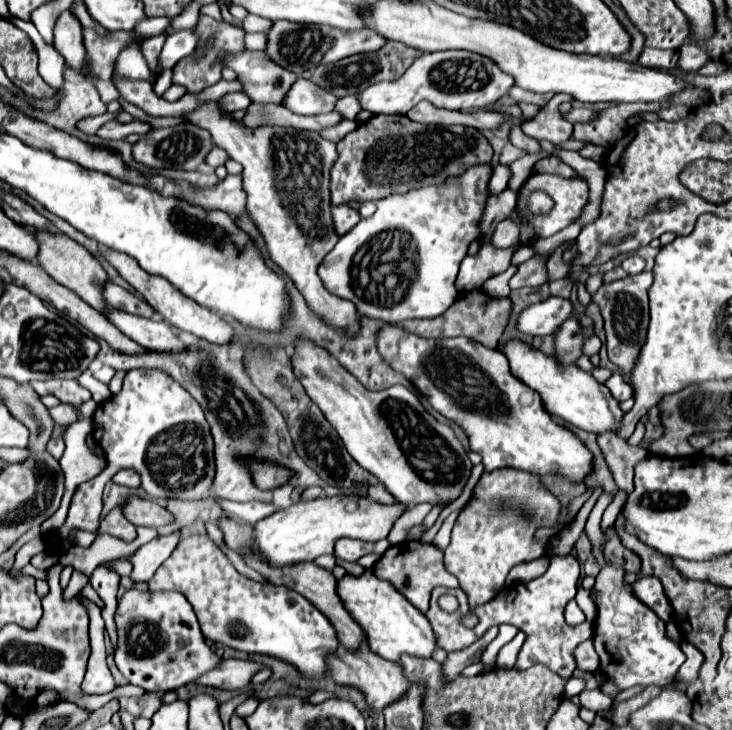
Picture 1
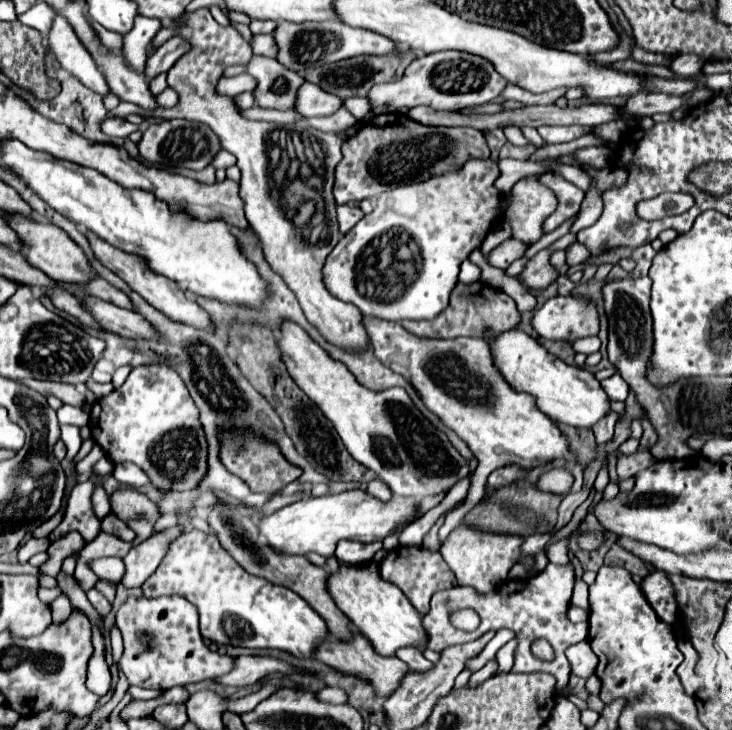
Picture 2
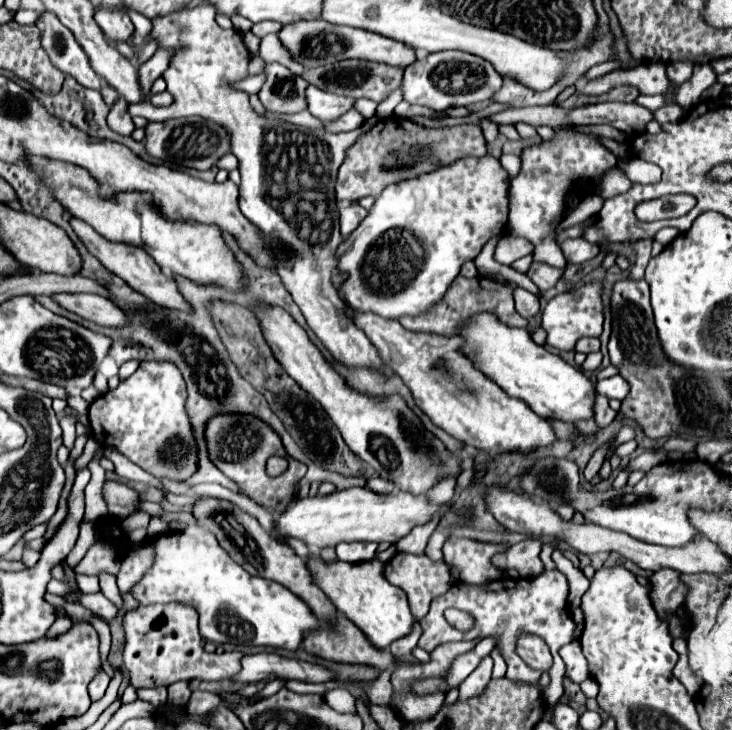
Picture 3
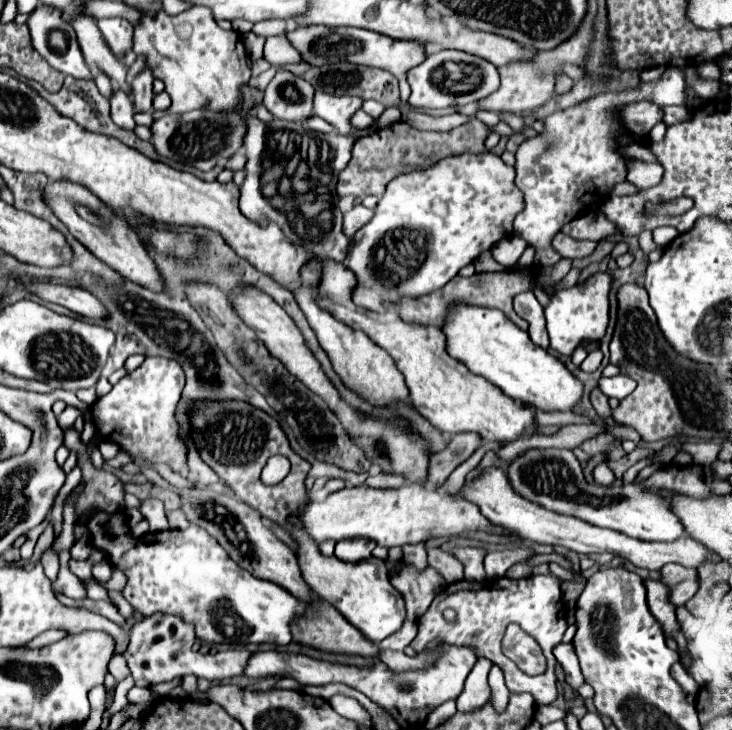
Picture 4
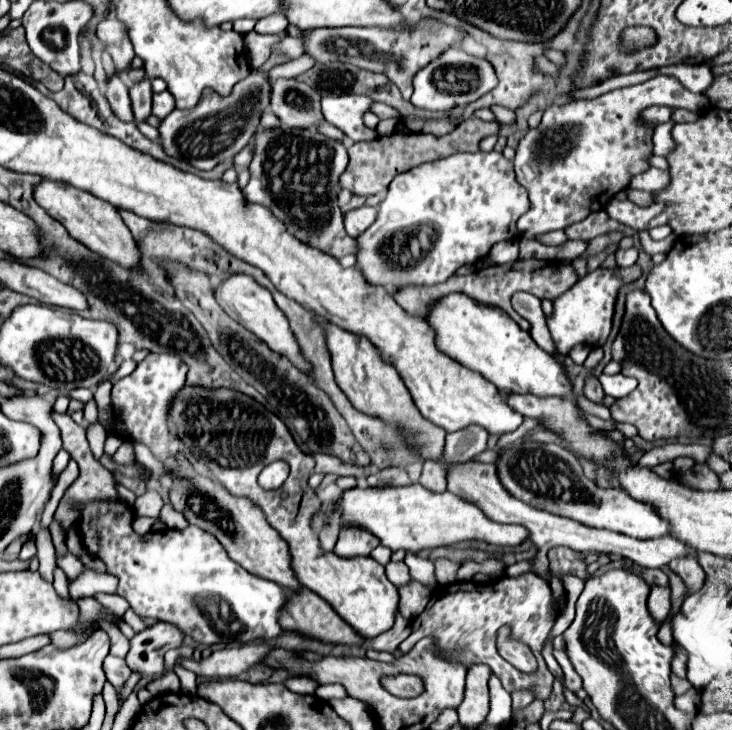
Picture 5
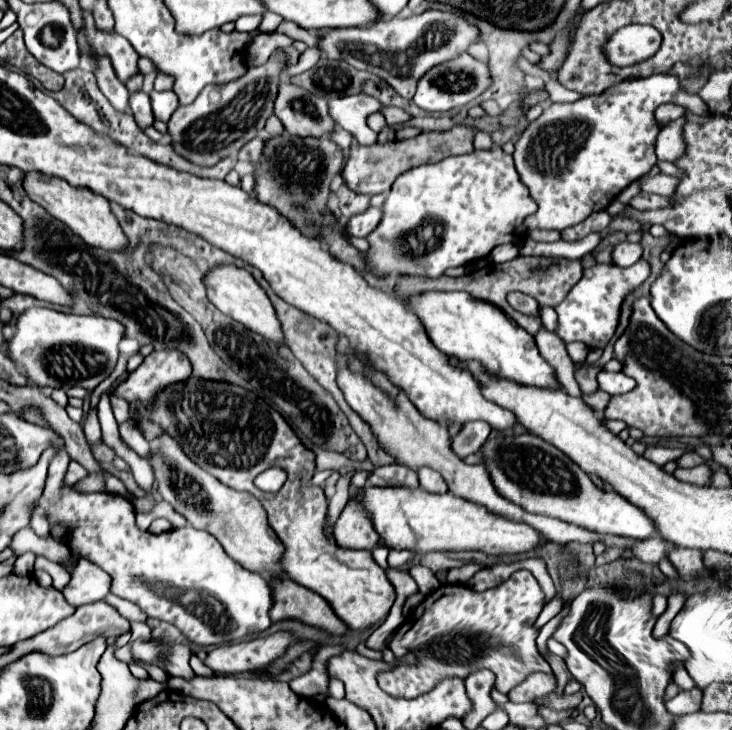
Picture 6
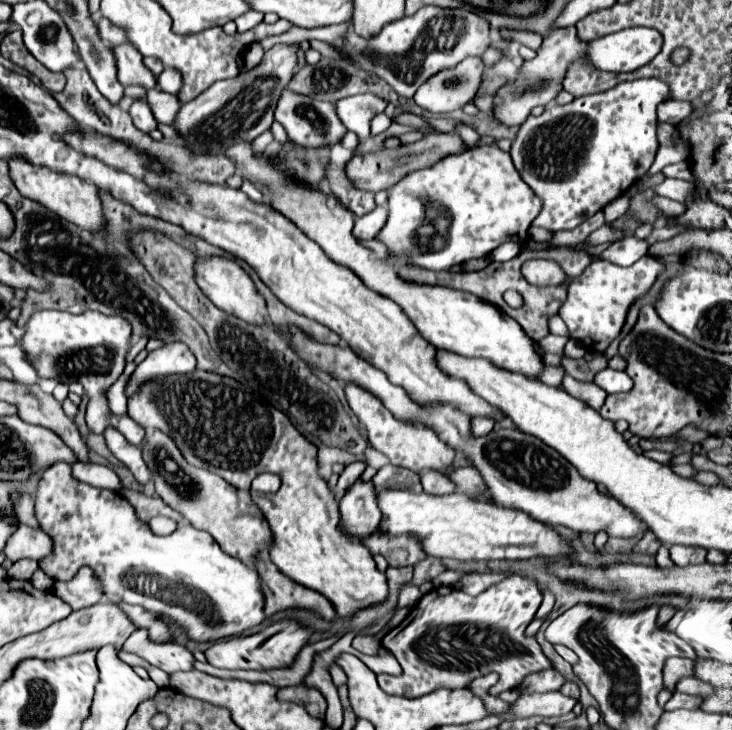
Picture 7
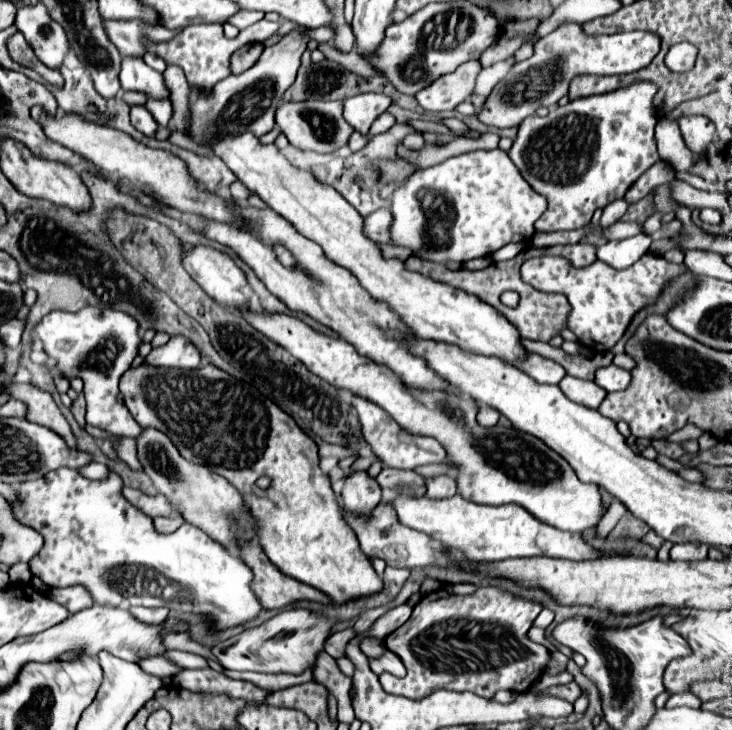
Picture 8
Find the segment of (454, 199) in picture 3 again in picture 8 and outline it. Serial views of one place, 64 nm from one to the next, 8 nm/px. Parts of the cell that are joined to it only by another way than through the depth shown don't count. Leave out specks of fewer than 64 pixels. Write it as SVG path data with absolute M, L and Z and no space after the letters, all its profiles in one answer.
M500 148L474 150L454 158L448 158L436 166L410 176L404 186L398 186L392 194L392 240L398 246L412 248L416 256L434 262L468 262L472 258L488 256L510 242L526 242L534 236L534 222L544 214L548 202L538 194L518 172L514 162Z

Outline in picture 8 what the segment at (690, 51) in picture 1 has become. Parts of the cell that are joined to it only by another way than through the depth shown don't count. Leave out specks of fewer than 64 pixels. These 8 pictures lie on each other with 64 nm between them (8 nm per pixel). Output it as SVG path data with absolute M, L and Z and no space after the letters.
M636 82L628 88L620 88L616 92L608 92L608 94L596 94L596 96L588 96L588 98L578 98L578 100L572 100L568 102L566 106L556 106L556 108L550 108L550 114L540 118L540 116L528 116L520 126L518 126L518 136L508 152L508 156L514 160L516 168L520 170L520 174L524 176L524 180L540 194L544 194L548 198L548 210L542 214L542 218L536 222L536 230L538 232L552 232L552 230L578 230L578 228L584 228L590 224L592 220L592 214L596 208L604 208L608 206L610 202L618 200L618 198L624 198L626 190L654 164L660 160L658 156L658 150L656 150L656 140L654 140L654 126L656 126L656 116L652 114L652 98L656 94L656 86L650 84L650 82Z

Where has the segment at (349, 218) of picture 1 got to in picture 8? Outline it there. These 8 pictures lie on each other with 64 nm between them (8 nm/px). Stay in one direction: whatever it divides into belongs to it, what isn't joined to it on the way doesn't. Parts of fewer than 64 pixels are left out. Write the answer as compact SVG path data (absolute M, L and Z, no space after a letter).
M380 208L364 218L364 232L368 238L376 242L392 244L392 238L388 236L390 224L392 224L392 212L388 208Z

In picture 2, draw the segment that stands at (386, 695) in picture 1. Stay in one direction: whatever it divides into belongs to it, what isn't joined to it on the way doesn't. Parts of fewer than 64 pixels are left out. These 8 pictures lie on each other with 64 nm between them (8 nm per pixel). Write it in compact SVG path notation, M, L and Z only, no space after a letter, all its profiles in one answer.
M356 630L356 636L352 640L336 640L336 638L326 638L316 646L316 652L312 652L316 660L326 662L328 666L344 672L344 674L354 674L360 678L366 678L372 682L374 690L376 690L376 698L378 700L386 700L398 686L400 680L404 676L404 672L408 672L406 664L402 660L398 660L396 656L380 656L374 652L372 644L368 642L366 636L360 634L360 630Z

